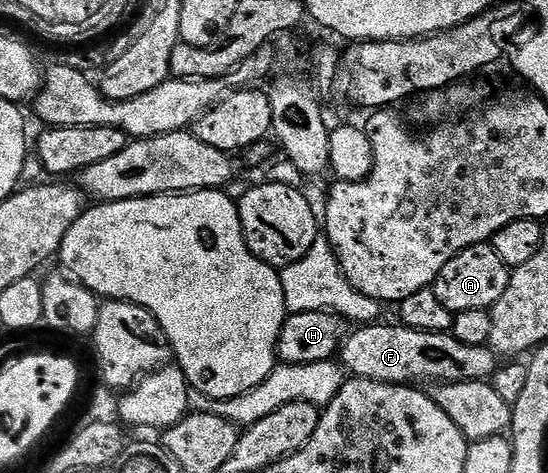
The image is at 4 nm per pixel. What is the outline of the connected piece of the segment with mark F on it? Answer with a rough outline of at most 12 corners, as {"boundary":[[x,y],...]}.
{"boundary":[[360,325],[338,359],[357,379],[491,380],[498,356],[403,325]]}

